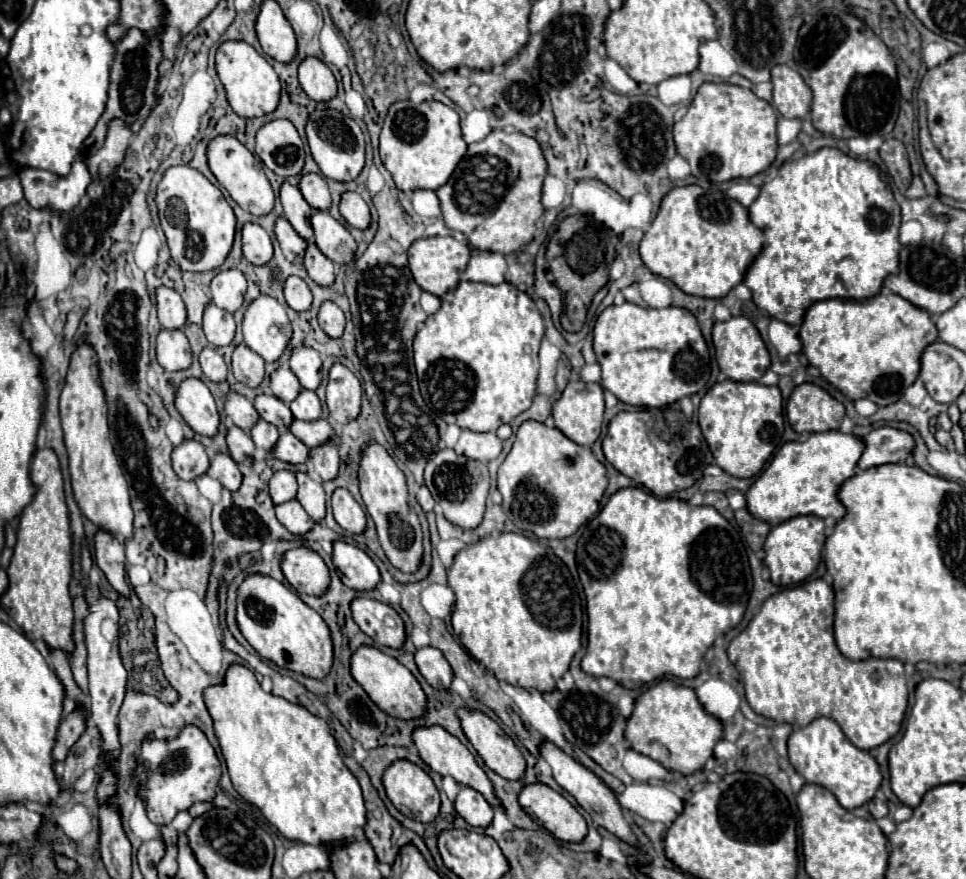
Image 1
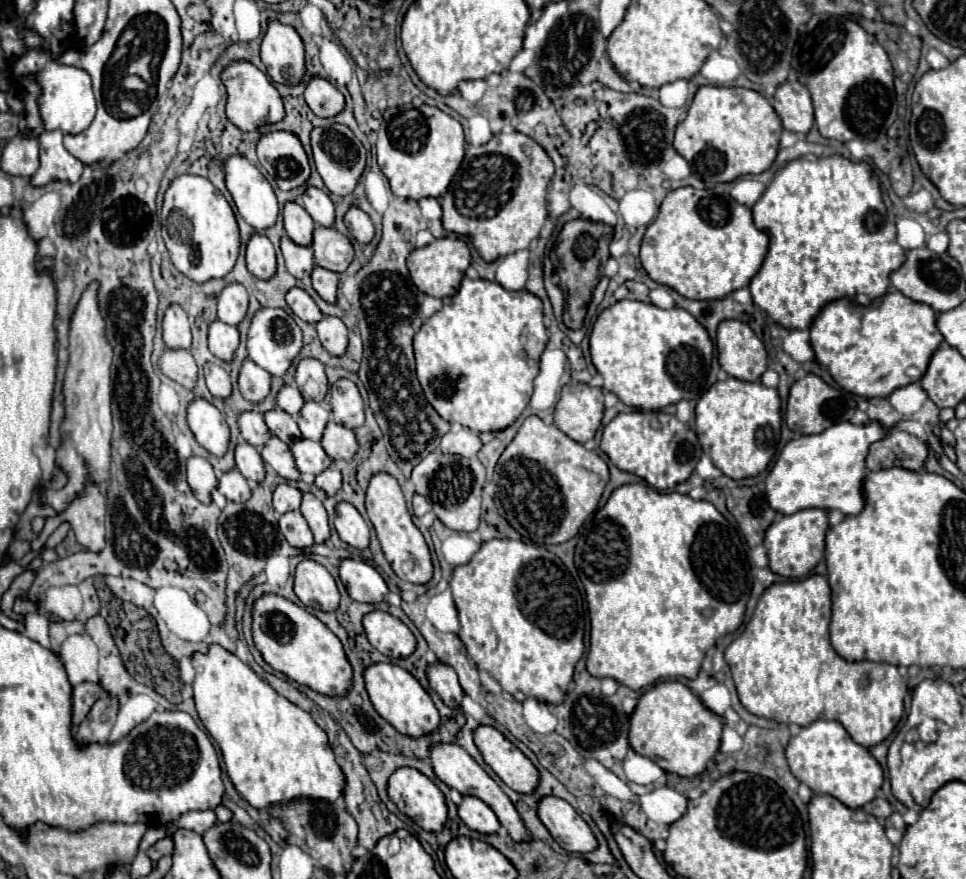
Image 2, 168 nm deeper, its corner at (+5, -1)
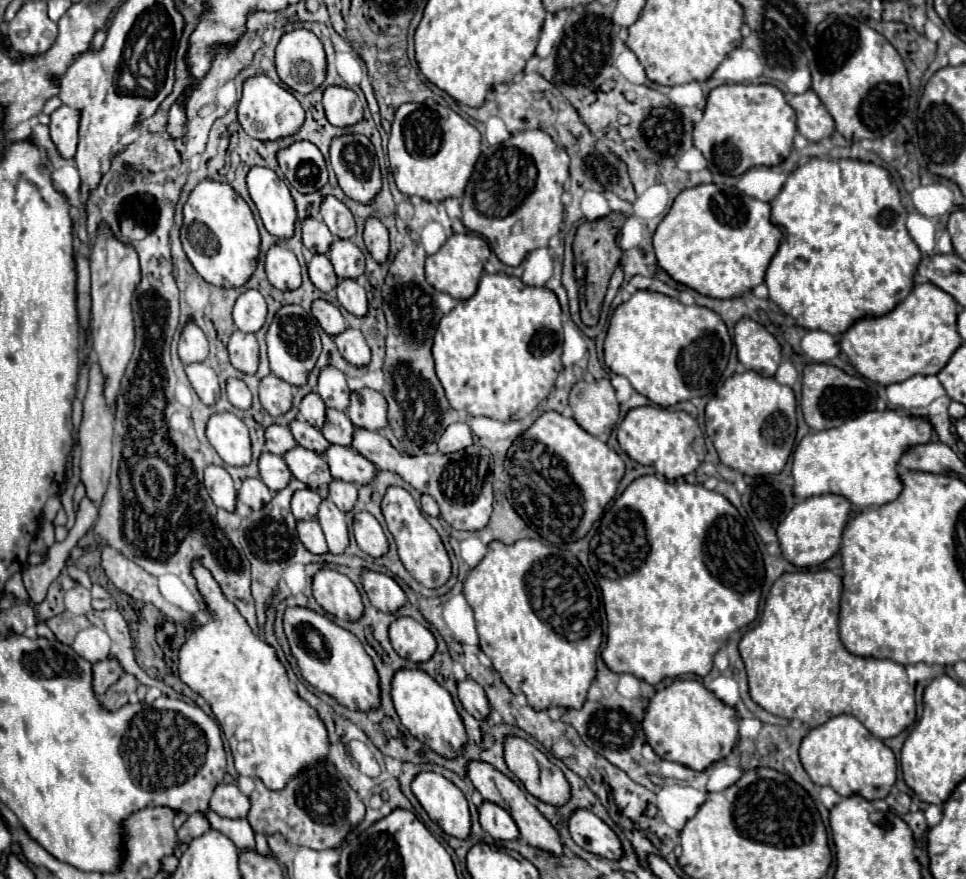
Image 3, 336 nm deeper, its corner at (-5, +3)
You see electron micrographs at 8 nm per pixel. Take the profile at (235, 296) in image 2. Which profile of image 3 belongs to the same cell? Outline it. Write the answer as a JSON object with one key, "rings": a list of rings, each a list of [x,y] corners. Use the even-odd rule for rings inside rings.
{"rings":[[[246,290],[234,304],[234,324],[242,332],[258,332],[266,322],[266,300],[258,290]]]}

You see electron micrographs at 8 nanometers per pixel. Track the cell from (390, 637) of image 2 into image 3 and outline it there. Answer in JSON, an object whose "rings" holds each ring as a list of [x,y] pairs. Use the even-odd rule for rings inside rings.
{"rings":[[[398,618],[390,626],[390,642],[398,656],[410,662],[426,662],[436,652],[436,640],[428,628],[412,618]]]}

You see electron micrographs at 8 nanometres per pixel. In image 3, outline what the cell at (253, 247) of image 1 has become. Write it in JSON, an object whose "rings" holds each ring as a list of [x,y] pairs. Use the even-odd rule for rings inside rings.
{"rings":[[[274,244],[266,254],[266,274],[270,284],[278,290],[296,290],[302,282],[296,256],[280,244]]]}

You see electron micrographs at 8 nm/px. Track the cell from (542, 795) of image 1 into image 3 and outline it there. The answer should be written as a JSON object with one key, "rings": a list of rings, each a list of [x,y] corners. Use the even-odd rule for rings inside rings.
{"rings":[[[576,810],[570,818],[568,828],[570,828],[570,836],[574,838],[574,842],[586,852],[592,852],[608,860],[622,858],[620,838],[596,814],[588,810]]]}

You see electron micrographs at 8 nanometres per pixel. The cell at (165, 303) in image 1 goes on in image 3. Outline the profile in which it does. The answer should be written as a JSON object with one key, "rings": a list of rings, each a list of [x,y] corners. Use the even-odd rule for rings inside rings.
{"rings":[[[188,322],[178,344],[178,354],[182,364],[192,364],[192,362],[206,362],[208,360],[208,340],[204,332],[194,324]]]}

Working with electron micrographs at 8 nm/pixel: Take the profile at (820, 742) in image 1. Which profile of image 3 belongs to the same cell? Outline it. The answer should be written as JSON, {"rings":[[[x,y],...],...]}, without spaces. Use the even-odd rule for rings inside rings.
{"rings":[[[848,714],[834,716],[826,724],[812,728],[802,740],[800,760],[812,782],[818,786],[830,786],[844,798],[852,794],[866,800],[886,798],[896,782],[894,752],[882,740],[872,736],[860,720]]]}

